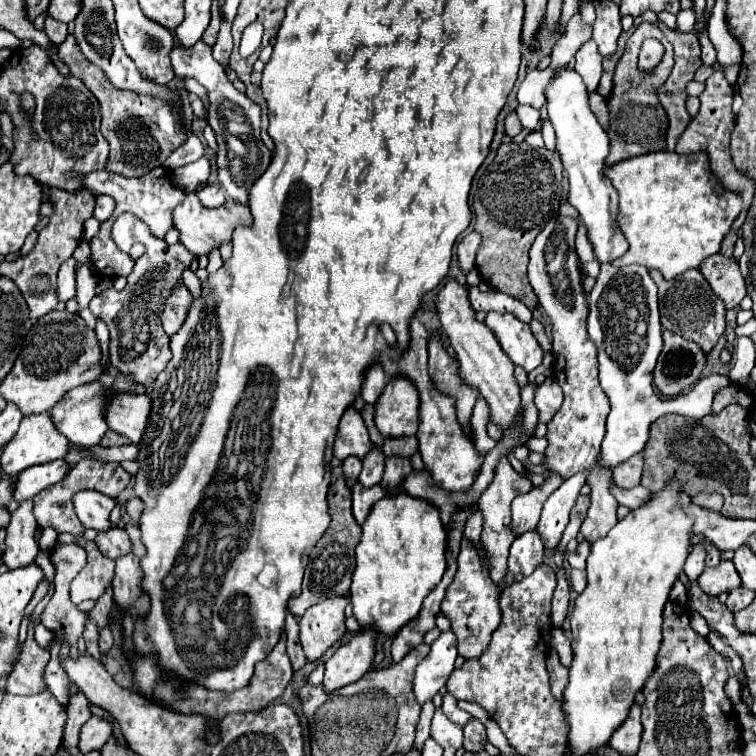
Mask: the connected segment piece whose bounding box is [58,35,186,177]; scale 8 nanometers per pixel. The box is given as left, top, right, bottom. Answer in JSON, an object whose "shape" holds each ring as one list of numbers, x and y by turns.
{"shape":[[68,35,62,45,58,45,58,57,62,63,68,65,70,73,80,77,86,87,96,95,102,109,102,133,110,143,110,157,106,163,106,171,120,173,124,177,140,177,154,167,162,167,168,155,186,141,186,133,182,129,182,123,178,123,178,109,170,103,164,103,162,107,156,105,154,97,114,89,110,81,106,81,106,75,82,57,82,51,78,49,78,43,74,41,74,35]]}

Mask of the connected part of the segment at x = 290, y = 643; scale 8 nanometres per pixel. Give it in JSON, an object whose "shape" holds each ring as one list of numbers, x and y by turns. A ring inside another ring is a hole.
{"shape":[[292,615,286,617,286,653,292,661,292,669,300,671,306,665,306,657,302,653,302,645,298,639,298,619]]}

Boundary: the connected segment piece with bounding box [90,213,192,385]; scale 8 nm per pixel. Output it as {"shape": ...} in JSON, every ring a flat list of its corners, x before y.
{"shape":[[124,213,114,223,114,241,128,243,140,241,146,247,146,253,136,261,132,273,128,275,128,285,122,291,106,289,104,293,96,295,90,301,90,311,96,319,106,321,110,331,110,363,132,379,138,385,150,385,160,371,164,371,166,363,170,361,170,347,168,335,160,325,160,309,164,299,172,291,176,283,182,281,182,271,190,267,192,253,178,245,166,245,162,239,156,239,148,233,148,227,130,213]]}

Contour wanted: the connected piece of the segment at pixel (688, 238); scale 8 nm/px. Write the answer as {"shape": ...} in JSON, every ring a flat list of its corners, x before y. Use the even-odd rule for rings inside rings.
{"shape":[[646,153,606,167,606,177,620,195,618,227,628,241,626,255,614,259,614,265,638,263,648,269,658,269,664,279,674,279,686,269,700,267,710,255,716,255,742,209,742,199,736,193,720,189,710,173,706,153],[722,197,726,201,724,207]]}

